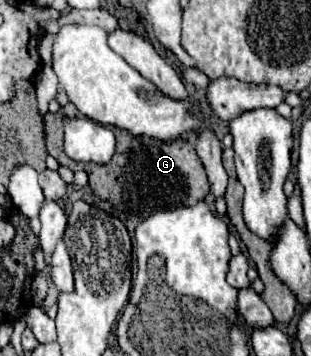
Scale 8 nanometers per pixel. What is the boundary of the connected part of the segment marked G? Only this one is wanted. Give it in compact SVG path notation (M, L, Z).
M64 107L58 115L46 113L44 125L46 125L46 147L48 153L58 159L60 165L70 167L72 171L86 171L88 173L88 185L94 193L94 199L110 201L112 207L126 215L134 215L140 221L154 215L154 211L174 209L174 207L194 207L194 203L200 203L210 193L210 183L206 177L206 171L202 167L200 157L194 151L194 145L190 141L172 141L172 143L160 143L148 137L134 137L124 129L112 127L116 135L116 153L110 163L98 165L98 163L76 163L64 153L64 127L62 127L62 115L70 115L70 107Z

